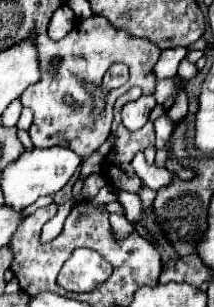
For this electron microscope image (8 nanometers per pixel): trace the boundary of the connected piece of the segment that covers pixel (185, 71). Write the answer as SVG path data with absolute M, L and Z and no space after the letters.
M184 58L179 65L178 68L178 74L181 76L184 80L188 81L193 76L195 76L198 73L198 70L196 68L196 65L189 62L187 58Z

